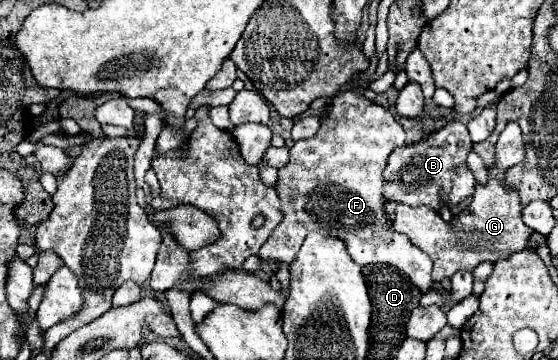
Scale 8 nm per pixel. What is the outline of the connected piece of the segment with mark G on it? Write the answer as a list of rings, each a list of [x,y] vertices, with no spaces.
[[[509,122],[499,136],[497,142],[497,164],[487,170],[489,182],[487,186],[477,184],[473,200],[469,208],[455,216],[451,224],[447,224],[437,212],[427,206],[411,208],[407,204],[399,204],[391,218],[395,232],[407,234],[409,240],[421,248],[433,260],[433,280],[441,282],[443,278],[451,278],[457,270],[473,270],[481,262],[497,262],[501,258],[509,258],[513,252],[525,248],[529,236],[533,234],[521,220],[521,204],[515,192],[507,192],[503,186],[503,174],[507,168],[523,162],[525,146],[521,138],[519,124]]]

